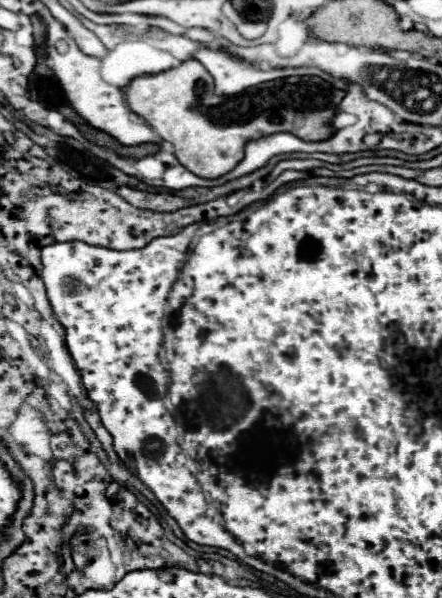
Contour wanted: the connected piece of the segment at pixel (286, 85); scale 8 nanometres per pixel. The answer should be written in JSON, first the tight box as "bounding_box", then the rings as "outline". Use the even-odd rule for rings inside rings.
{"bounding_box":[123,59,343,179],"outline":[[[195,59],[157,75],[135,77],[123,91],[131,111],[159,133],[160,151],[175,153],[183,167],[207,179],[229,173],[245,155],[247,141],[279,131],[293,133],[305,141],[331,137],[333,127],[329,121],[343,97],[343,91],[333,89],[319,77],[275,79],[273,83],[251,87],[237,97],[219,97],[213,93],[211,75]]]}

